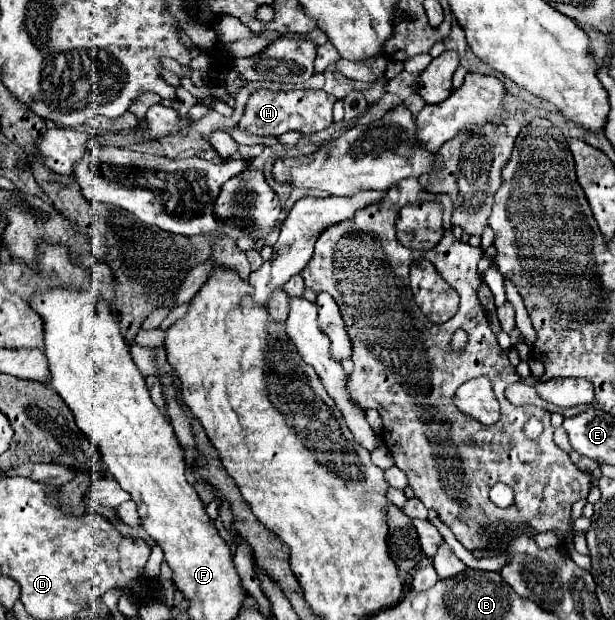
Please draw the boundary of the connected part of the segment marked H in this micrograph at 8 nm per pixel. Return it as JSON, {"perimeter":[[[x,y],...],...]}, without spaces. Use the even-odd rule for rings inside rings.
{"perimeter":[[[254,90],[248,98],[244,114],[238,122],[238,130],[246,134],[262,134],[262,136],[280,136],[288,130],[300,130],[306,134],[320,132],[328,128],[332,120],[332,106],[336,98],[326,94],[324,90]]]}

